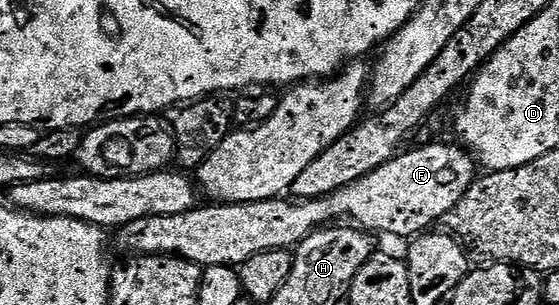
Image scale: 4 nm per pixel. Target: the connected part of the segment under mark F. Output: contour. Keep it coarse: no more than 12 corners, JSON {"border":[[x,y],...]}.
{"border":[[459,144],[405,149],[314,200],[197,205],[115,231],[201,268],[351,224],[411,240],[466,196]]}

